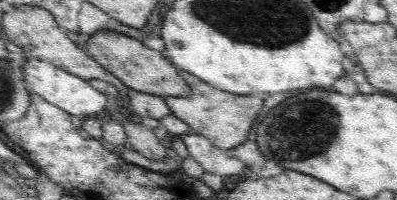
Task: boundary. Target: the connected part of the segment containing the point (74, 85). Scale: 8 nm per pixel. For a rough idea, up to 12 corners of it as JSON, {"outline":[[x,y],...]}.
{"outline":[[36,57],[22,68],[30,92],[84,119],[108,95]]}

